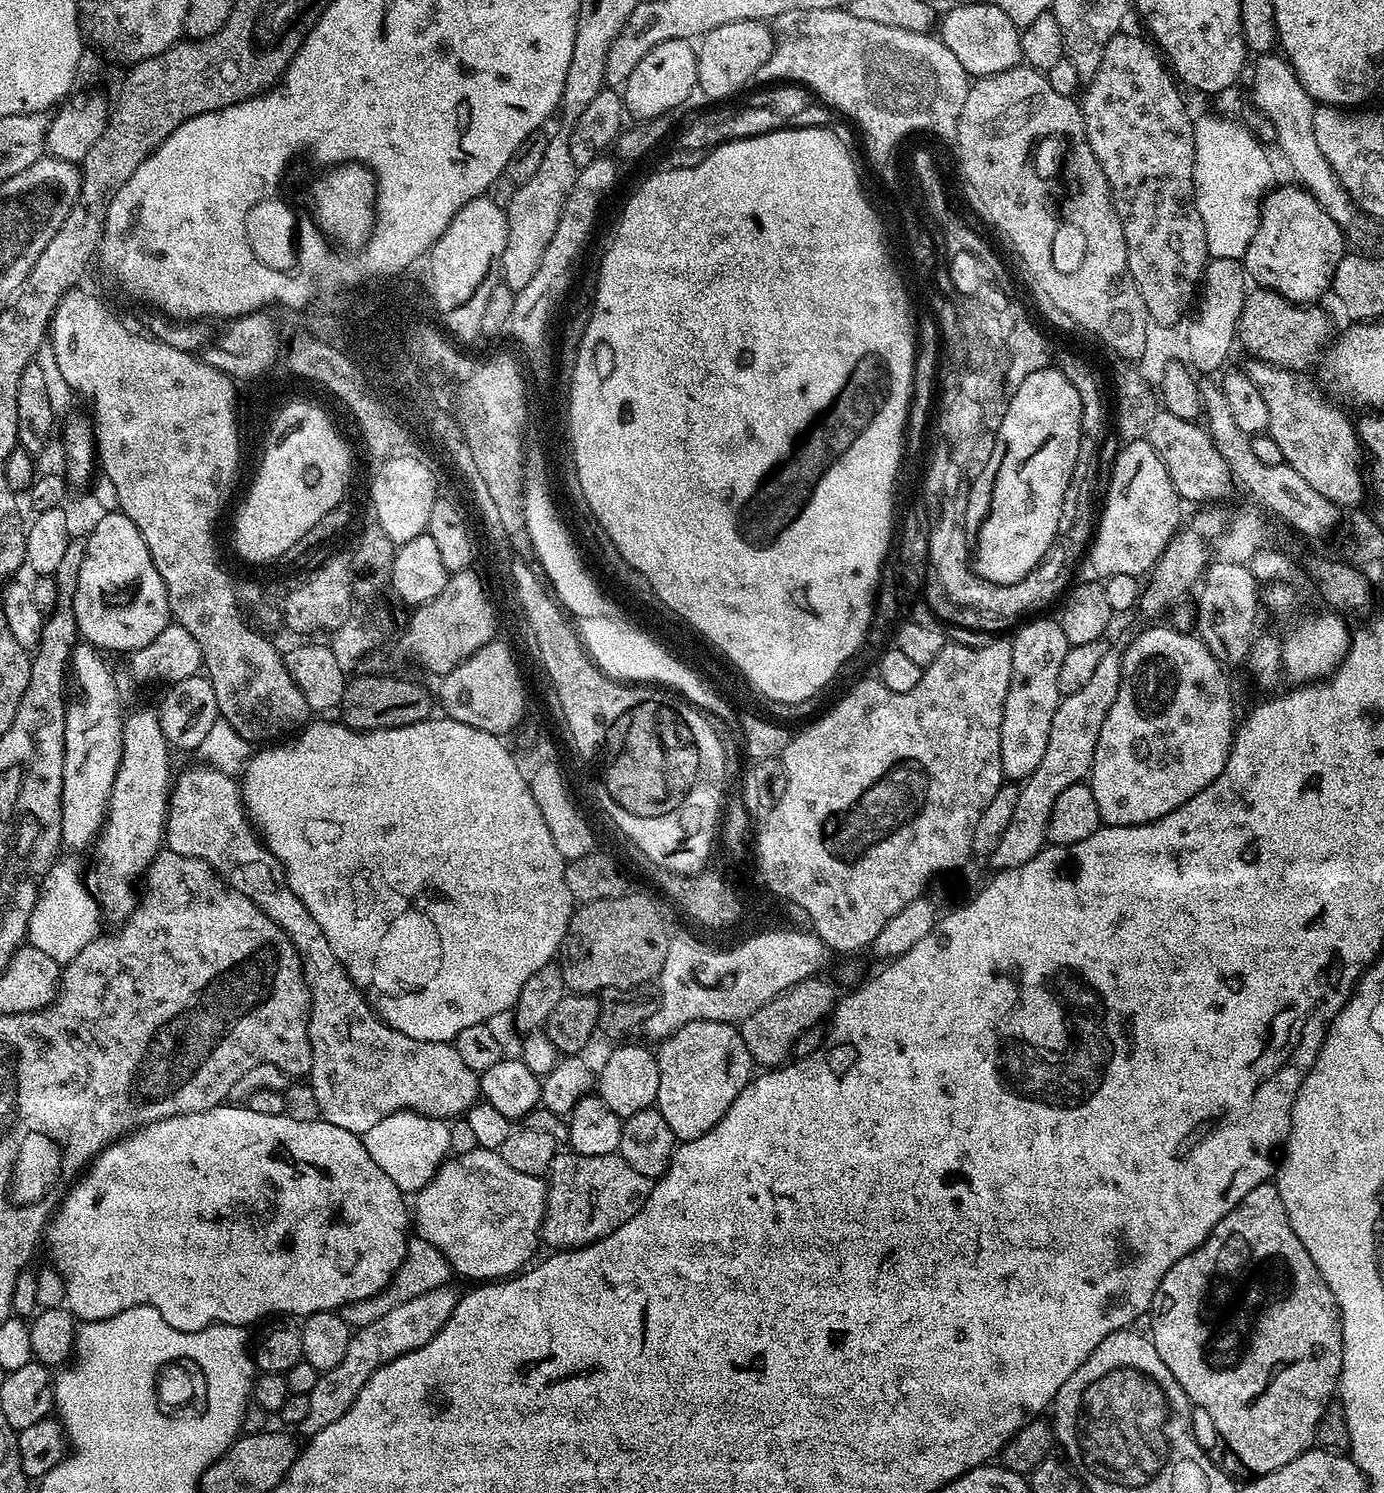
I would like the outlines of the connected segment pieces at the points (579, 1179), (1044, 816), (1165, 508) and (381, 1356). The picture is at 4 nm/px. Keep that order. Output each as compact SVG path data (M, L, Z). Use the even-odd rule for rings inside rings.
M571 1150L561 1151L552 1159L552 1166L546 1173L546 1195L544 1197L544 1220L540 1224L540 1234L545 1245L549 1244L552 1250L567 1250L570 1248L585 1248L587 1244L592 1244L596 1240L601 1240L610 1235L614 1230L618 1230L618 1226L622 1226L626 1222L630 1222L630 1218L634 1218L634 1214L638 1214L638 1210L642 1210L642 1206L646 1202L646 1198L652 1192L653 1181L649 1177L638 1174L638 1170L634 1170L634 1166L630 1166L618 1154L611 1156L579 1156L577 1152Z
M1110 650L1102 654L1102 662L1098 662L1094 675L1083 684L1082 690L1061 699L1050 722L1046 754L1042 754L1038 770L1034 770L1020 788L1018 803L1014 805L1014 818L1010 826L1006 826L1006 834L1002 834L1002 842L998 842L996 851L991 853L993 869L1022 866L1046 847L1048 819L1054 810L1054 802L1058 802L1058 794L1081 783L1092 771L1098 734L1102 734L1102 722L1106 722L1106 714L1110 714L1110 706L1114 706L1114 698L1118 698L1123 665L1124 658L1119 651Z
M1140 439L1125 443L1122 448L1124 449L1117 454L1116 461L1112 464L1112 481L1108 484L1104 513L1102 511L1099 513L1098 523L1090 541L1090 551L1086 556L1086 560L1092 563L1093 570L1100 575L1097 576L1100 578L1114 574L1143 577L1151 573L1160 560L1160 555L1166 550L1166 546L1182 524L1180 495L1178 490L1174 490L1174 482L1170 482L1170 474L1166 474L1166 466L1162 466L1162 458L1158 458L1154 446L1150 446L1147 439Z
M443 1286L416 1296L398 1308L394 1308L380 1320L357 1329L346 1348L346 1357L343 1361L338 1362L328 1372L321 1373L317 1385L310 1394L310 1414L306 1414L301 1424L310 1424L310 1426L324 1429L330 1426L331 1422L342 1418L346 1410L357 1400L362 1386L382 1365L389 1364L394 1358L405 1353L420 1349L426 1342L430 1342L440 1329L444 1328L459 1299L459 1295L455 1294L450 1286Z

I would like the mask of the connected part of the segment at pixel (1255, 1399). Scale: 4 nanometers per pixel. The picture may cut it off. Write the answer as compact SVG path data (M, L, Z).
M1265 1182L1254 1186L1218 1226L1186 1258L1178 1258L1170 1270L1166 1270L1166 1278L1158 1286L1158 1290L1152 1299L1150 1309L1150 1321L1152 1320L1152 1332L1150 1339L1153 1346L1158 1350L1158 1358L1166 1362L1166 1367L1170 1369L1170 1374L1178 1378L1178 1386L1192 1401L1197 1409L1200 1408L1208 1415L1208 1420L1216 1424L1216 1432L1224 1439L1224 1444L1252 1471L1256 1476L1265 1476L1267 1472L1278 1470L1286 1466L1286 1462L1294 1462L1303 1452L1316 1444L1316 1431L1318 1422L1326 1410L1326 1406L1333 1403L1338 1392L1340 1383L1340 1371L1342 1370L1342 1326L1340 1320L1340 1307L1318 1266L1314 1266L1314 1258L1310 1258L1310 1253L1306 1246L1302 1246L1302 1238L1294 1234L1294 1226L1290 1226L1290 1218L1286 1214L1286 1206L1282 1206L1282 1194L1278 1194L1275 1183Z

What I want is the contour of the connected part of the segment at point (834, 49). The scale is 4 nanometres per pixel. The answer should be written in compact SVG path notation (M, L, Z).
M835 8L834 10L793 10L790 14L782 14L774 21L774 39L776 48L772 52L772 57L766 62L766 66L762 66L762 70L758 70L756 80L760 82L763 80L795 82L797 85L811 90L828 108L836 112L837 110L845 112L864 131L865 138L869 140L867 147L869 153L885 154L886 150L893 145L893 141L897 140L901 133L907 132L911 128L931 128L935 129L936 133L943 133L944 136L953 135L958 130L958 118L962 114L962 102L966 102L970 77L962 66L962 62L958 62L958 58L954 58L954 54L935 35L898 30L894 26L878 26L878 22L866 22L866 18L854 18L854 14L850 14L847 10Z

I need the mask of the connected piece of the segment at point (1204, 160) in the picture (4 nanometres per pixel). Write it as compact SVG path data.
M1204 116L1201 120L1195 121L1196 129L1194 130L1194 190L1196 191L1196 209L1198 214L1202 214L1202 226L1206 226L1206 246L1208 247L1208 255L1211 259L1230 258L1238 261L1243 261L1246 250L1250 246L1250 242L1254 238L1254 230L1258 230L1260 225L1260 210L1262 201L1268 195L1270 189L1273 187L1272 181L1272 164L1268 161L1268 156L1265 145L1260 143L1255 136L1252 136L1251 130L1244 127L1243 124L1237 122L1235 119L1223 120L1220 116Z

